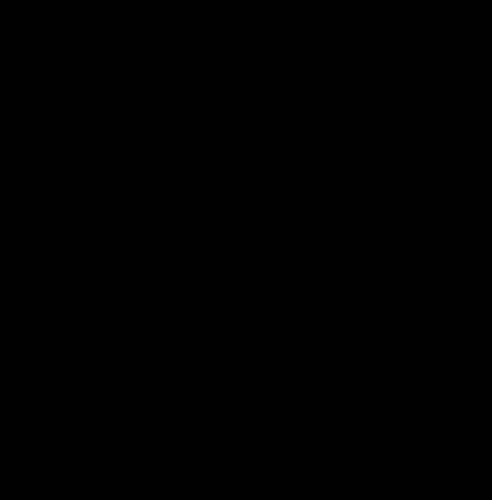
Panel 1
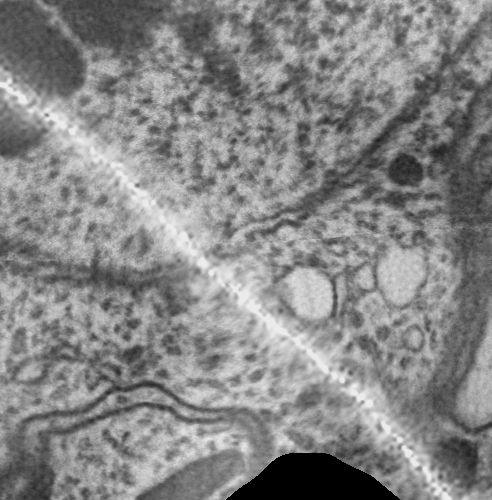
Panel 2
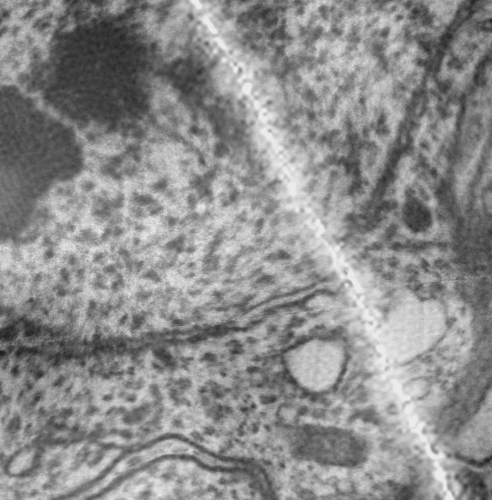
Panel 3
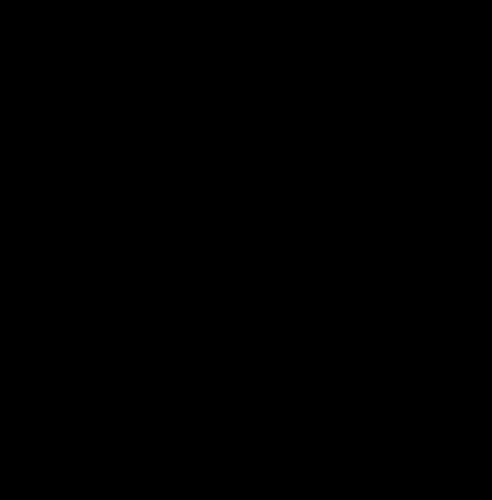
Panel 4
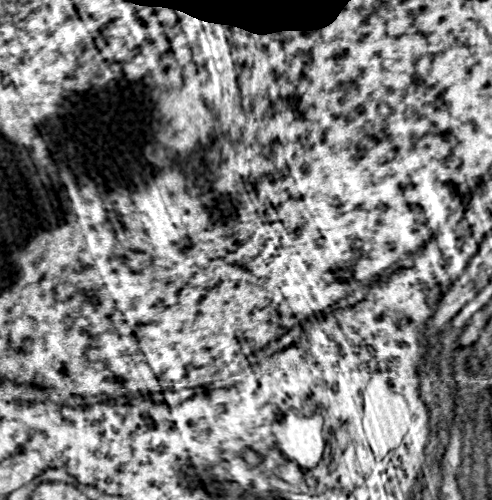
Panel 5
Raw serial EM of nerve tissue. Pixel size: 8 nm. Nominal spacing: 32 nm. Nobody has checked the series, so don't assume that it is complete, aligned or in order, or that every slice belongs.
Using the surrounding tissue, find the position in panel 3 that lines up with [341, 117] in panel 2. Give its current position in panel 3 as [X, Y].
[344, 155]

